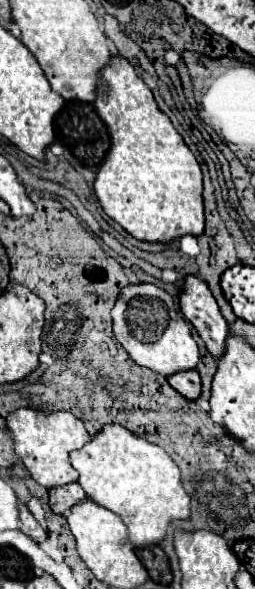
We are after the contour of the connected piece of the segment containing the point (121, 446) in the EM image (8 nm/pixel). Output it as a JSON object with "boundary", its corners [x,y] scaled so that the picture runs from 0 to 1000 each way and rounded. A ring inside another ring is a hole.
{"boundary":[[[408,723],[345,757],[275,771],[275,784],[306,798],[306,822],[345,846],[478,879],[533,930],[627,924],[667,886],[745,879],[745,842],[714,825],[690,784],[627,757],[525,740],[486,723]]]}

